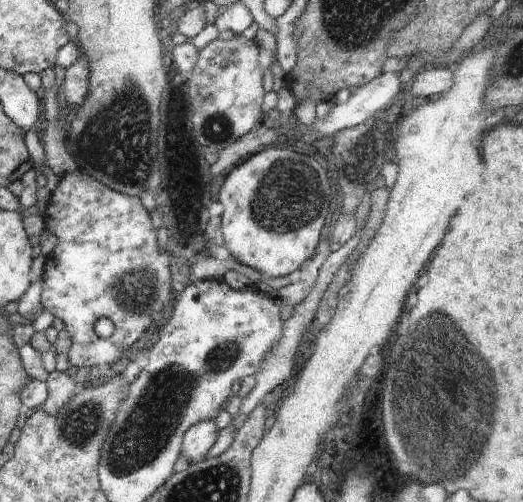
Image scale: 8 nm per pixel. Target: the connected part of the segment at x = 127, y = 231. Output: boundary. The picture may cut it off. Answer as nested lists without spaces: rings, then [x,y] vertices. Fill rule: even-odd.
[[[73,170],[64,174],[51,192],[43,214],[44,225],[58,239],[55,249],[45,258],[41,306],[54,317],[59,317],[72,339],[68,351],[70,365],[93,367],[117,363],[123,354],[153,323],[153,313],[170,311],[174,301],[171,286],[169,252],[159,246],[150,213],[137,196],[112,190],[89,174]],[[100,317],[111,319],[114,332],[108,338],[95,334],[94,325]]]

